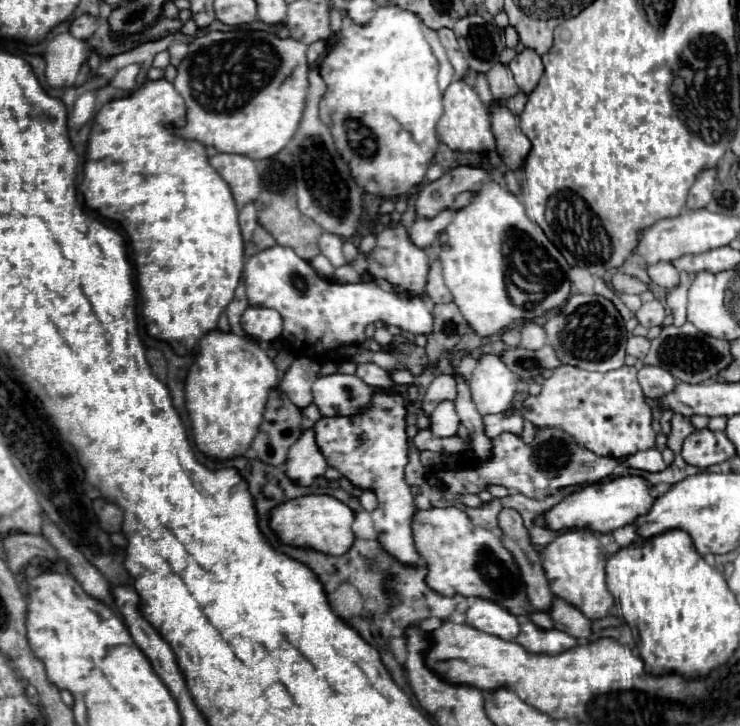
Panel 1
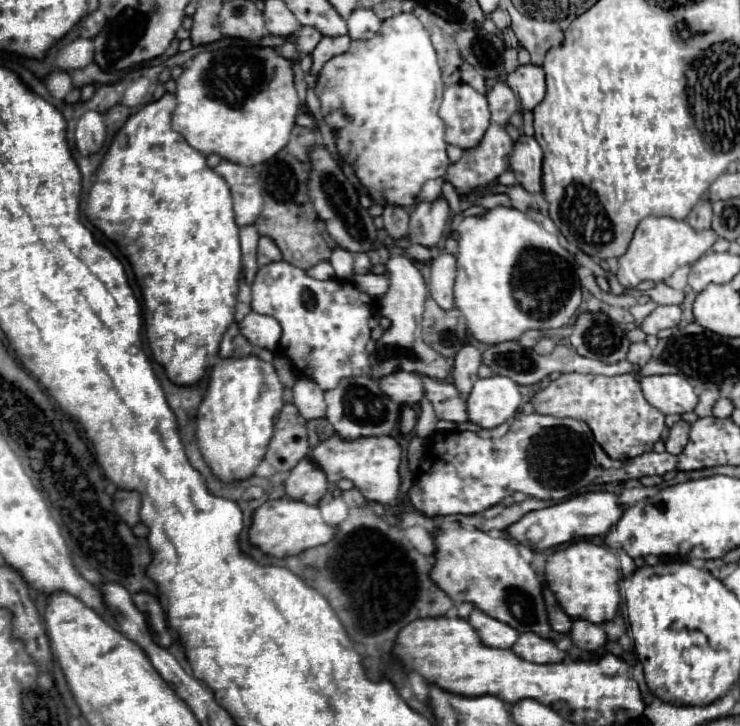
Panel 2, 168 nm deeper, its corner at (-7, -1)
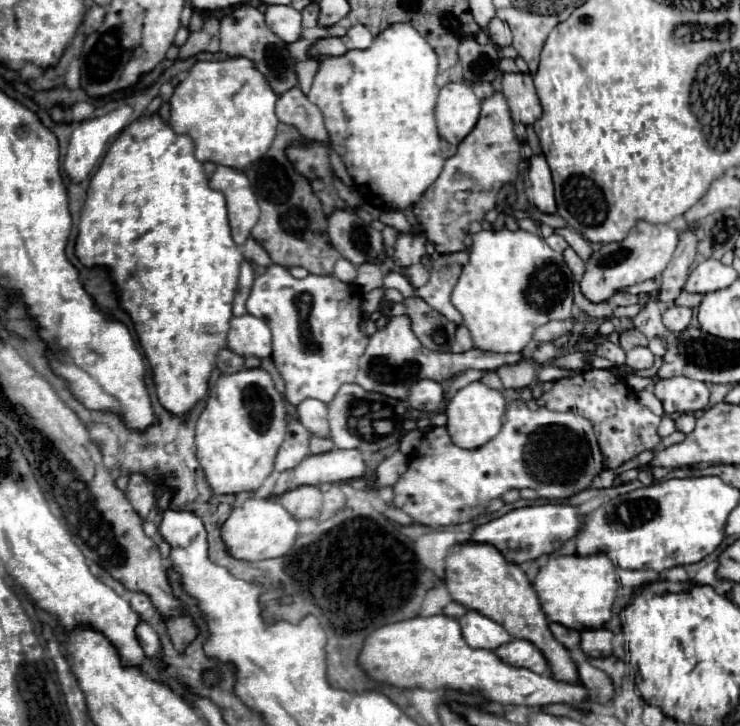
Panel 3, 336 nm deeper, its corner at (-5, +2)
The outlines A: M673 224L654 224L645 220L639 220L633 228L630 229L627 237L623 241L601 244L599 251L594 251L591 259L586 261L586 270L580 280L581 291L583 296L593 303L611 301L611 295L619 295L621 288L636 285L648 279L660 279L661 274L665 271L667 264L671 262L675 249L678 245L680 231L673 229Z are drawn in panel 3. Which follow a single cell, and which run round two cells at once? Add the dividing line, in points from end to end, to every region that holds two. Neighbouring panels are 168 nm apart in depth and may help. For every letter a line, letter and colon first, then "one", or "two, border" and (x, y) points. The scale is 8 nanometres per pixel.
A: one

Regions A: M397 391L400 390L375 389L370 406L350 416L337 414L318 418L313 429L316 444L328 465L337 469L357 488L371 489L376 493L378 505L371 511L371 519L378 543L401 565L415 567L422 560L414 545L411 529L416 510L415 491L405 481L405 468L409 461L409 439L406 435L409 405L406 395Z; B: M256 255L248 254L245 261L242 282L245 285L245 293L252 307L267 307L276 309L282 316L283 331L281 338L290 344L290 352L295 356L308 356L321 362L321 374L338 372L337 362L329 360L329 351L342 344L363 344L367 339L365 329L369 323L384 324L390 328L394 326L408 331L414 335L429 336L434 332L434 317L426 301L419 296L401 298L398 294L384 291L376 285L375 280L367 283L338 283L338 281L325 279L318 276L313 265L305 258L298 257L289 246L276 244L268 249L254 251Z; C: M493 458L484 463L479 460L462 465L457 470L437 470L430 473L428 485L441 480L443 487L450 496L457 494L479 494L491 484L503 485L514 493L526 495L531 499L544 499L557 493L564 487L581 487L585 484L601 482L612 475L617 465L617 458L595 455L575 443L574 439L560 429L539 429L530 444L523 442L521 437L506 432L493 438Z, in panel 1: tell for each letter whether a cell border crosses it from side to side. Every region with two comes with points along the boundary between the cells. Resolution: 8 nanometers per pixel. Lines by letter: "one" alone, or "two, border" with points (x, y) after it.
A: one
B: one
C: one

